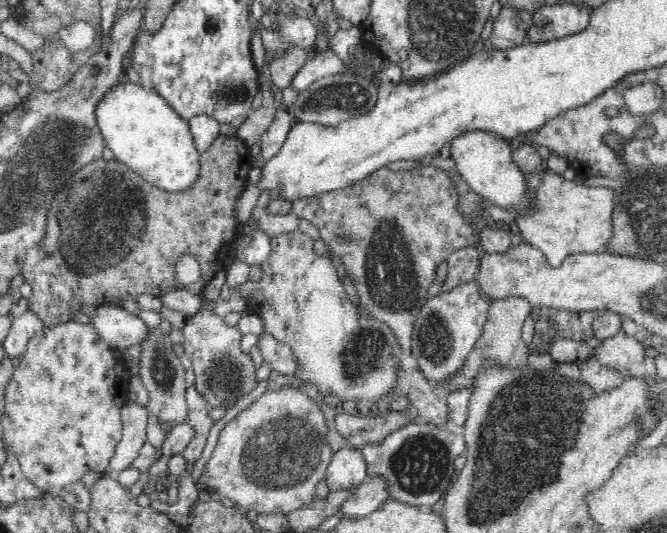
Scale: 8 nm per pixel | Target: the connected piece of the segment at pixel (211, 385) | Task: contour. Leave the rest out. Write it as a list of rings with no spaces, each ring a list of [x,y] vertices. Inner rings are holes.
[[[221,269],[200,292],[203,296],[202,302],[207,302],[206,306],[188,317],[182,329],[184,336],[182,344],[188,356],[184,360],[192,360],[192,368],[196,375],[195,388],[212,409],[225,403],[228,403],[230,408],[234,407],[239,399],[249,395],[257,386],[257,367],[252,361],[253,353],[244,353],[240,347],[243,335],[238,325],[229,326],[224,317],[214,313],[217,301],[221,298],[220,290],[225,282],[226,270]]]

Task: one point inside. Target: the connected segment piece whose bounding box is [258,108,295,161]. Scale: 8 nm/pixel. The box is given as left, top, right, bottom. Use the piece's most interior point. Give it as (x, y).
(271, 140)

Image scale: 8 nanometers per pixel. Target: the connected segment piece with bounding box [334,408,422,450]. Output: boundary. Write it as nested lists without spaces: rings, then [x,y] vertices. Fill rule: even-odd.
[[[345,408],[335,416],[334,428],[346,439],[349,446],[362,450],[366,445],[382,443],[386,436],[407,426],[410,421],[421,422],[412,414],[388,412],[386,416],[356,417],[354,411]]]

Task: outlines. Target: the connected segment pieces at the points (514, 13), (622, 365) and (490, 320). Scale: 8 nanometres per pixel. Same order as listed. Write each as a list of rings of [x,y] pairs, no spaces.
[[[506,5],[494,20],[492,35],[489,38],[494,51],[524,45],[526,30],[521,28],[523,20],[518,10]]]
[[[621,330],[618,334],[602,340],[601,344],[594,348],[594,359],[603,366],[610,366],[613,370],[618,370],[620,372],[628,372],[629,367],[634,363],[642,363],[646,356],[646,351],[644,351],[644,346],[633,336],[629,336]]]
[[[520,297],[490,300],[488,316],[483,328],[482,336],[475,343],[474,348],[466,358],[467,362],[463,372],[455,377],[448,385],[443,387],[443,392],[450,394],[456,390],[473,390],[476,376],[484,366],[499,367],[524,367],[527,365],[527,345],[522,340],[522,326],[528,317],[530,304]]]

